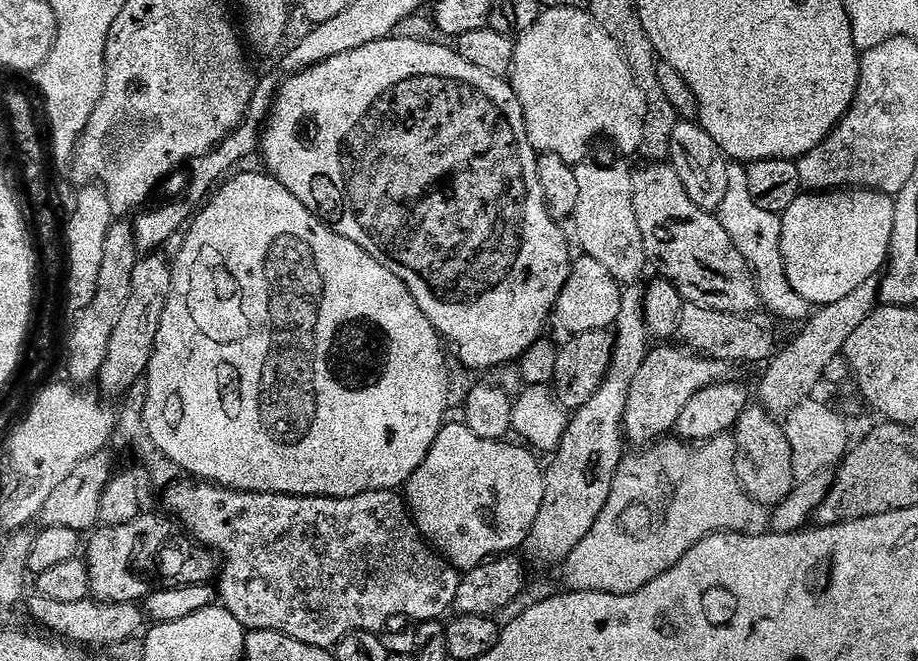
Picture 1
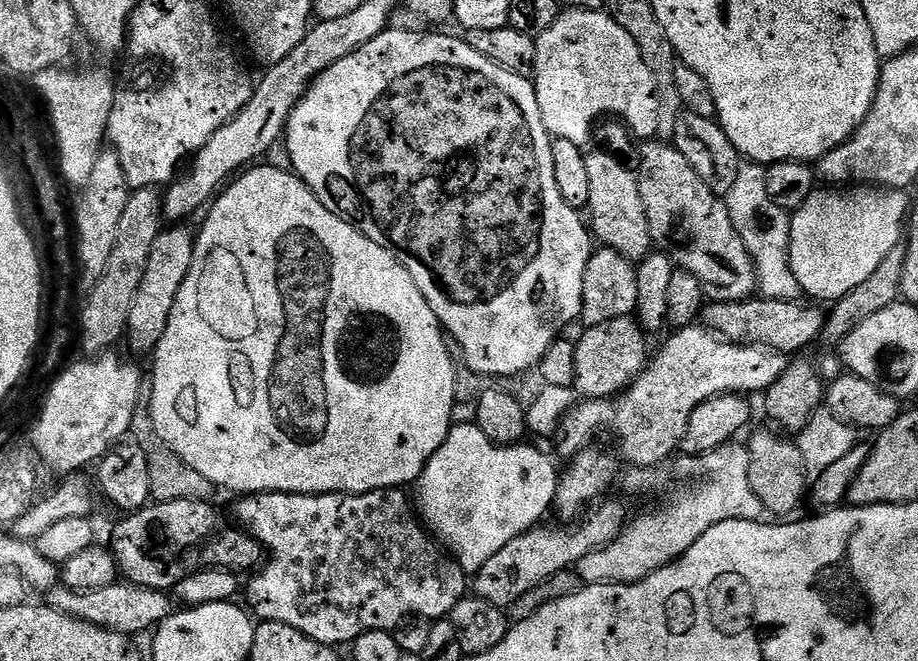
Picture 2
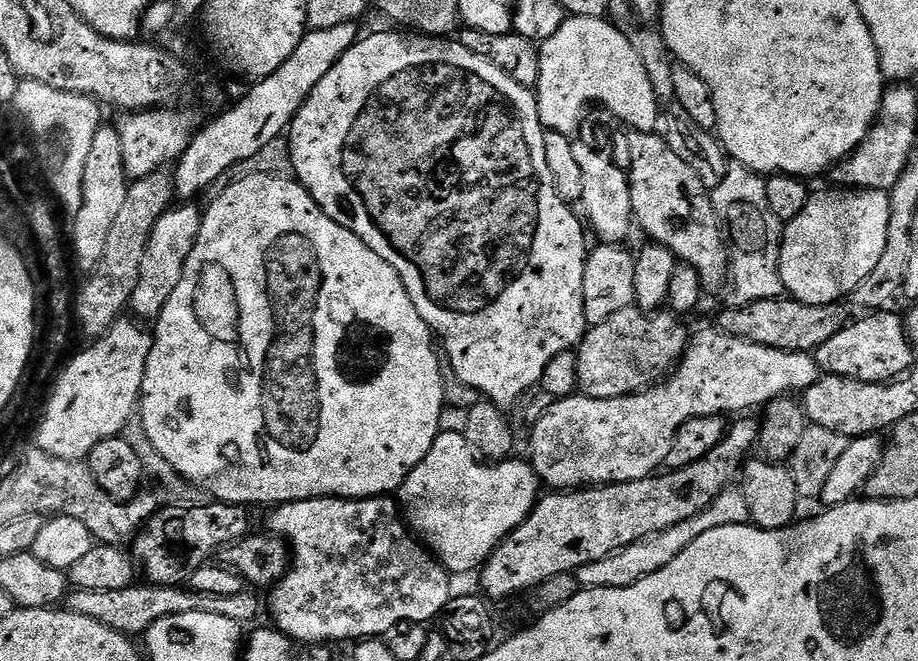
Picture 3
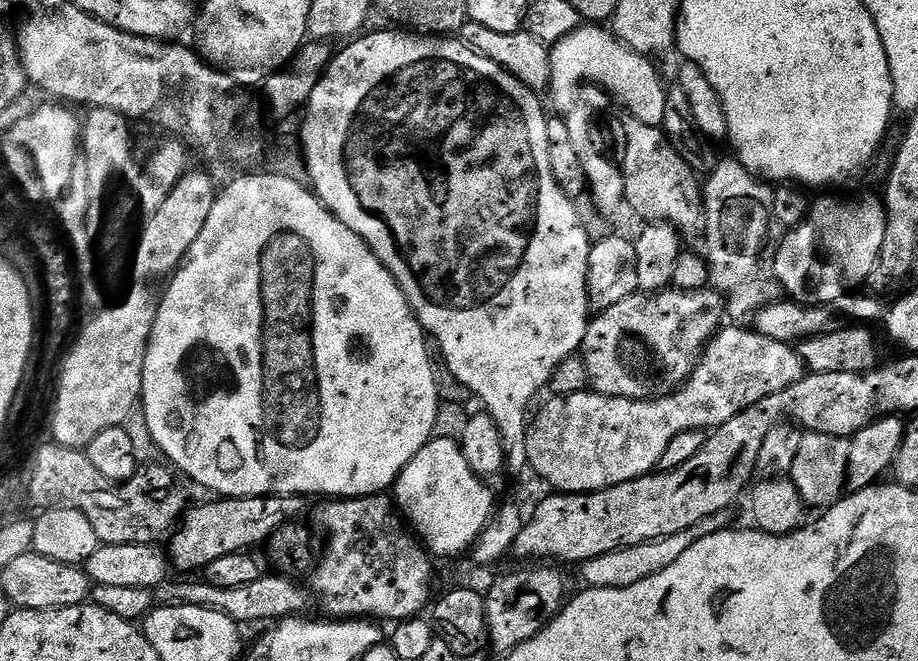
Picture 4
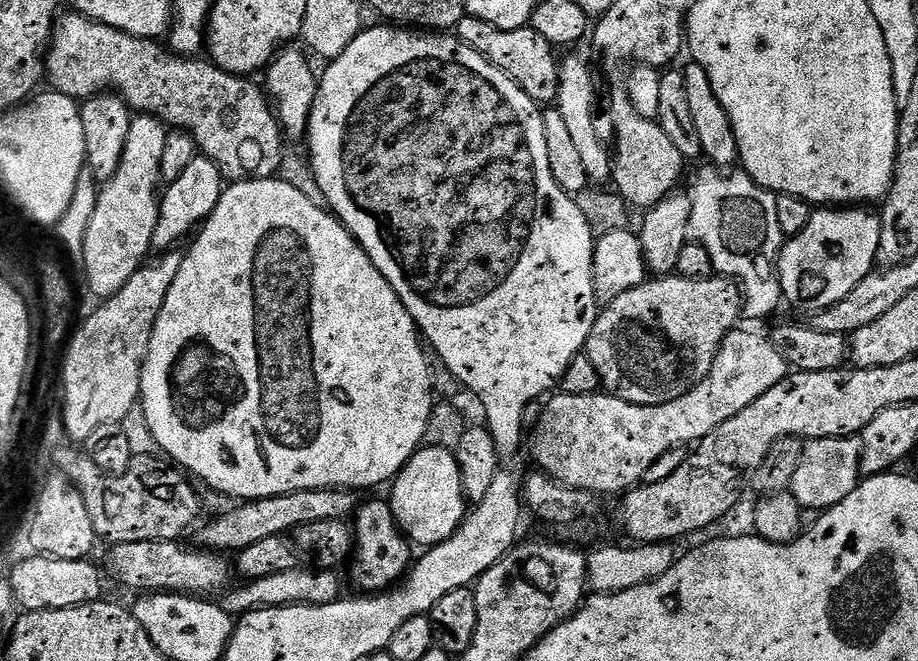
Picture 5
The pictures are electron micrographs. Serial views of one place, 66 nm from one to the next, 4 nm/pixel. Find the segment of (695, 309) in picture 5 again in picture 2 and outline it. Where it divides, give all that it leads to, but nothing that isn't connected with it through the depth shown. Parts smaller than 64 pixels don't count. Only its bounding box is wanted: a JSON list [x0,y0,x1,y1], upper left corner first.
[571,318,650,401]

